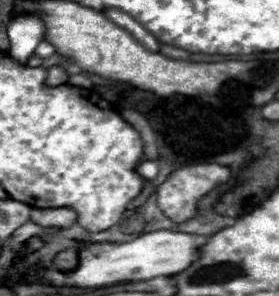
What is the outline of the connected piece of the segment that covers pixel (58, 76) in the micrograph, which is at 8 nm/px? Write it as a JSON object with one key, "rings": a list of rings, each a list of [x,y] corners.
{"rings":[[[52,66],[48,70],[48,80],[46,84],[50,86],[58,86],[58,84],[66,84],[68,82],[68,72],[62,68],[62,66]]]}

